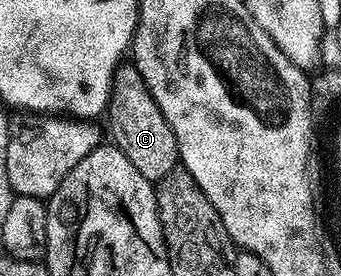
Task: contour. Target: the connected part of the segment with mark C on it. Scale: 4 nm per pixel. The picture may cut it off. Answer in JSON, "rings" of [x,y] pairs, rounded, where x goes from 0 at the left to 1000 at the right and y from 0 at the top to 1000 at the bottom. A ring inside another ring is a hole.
{"rings":[[[358,228],[331,261],[331,297],[320,333],[314,428],[320,424],[320,482],[328,522],[340,525],[384,594],[443,659],[466,659],[513,609],[522,609],[519,507],[513,475],[490,431],[478,431],[478,402],[466,402],[466,373],[431,330],[431,301],[419,301],[419,272],[408,272],[399,236]]]}

